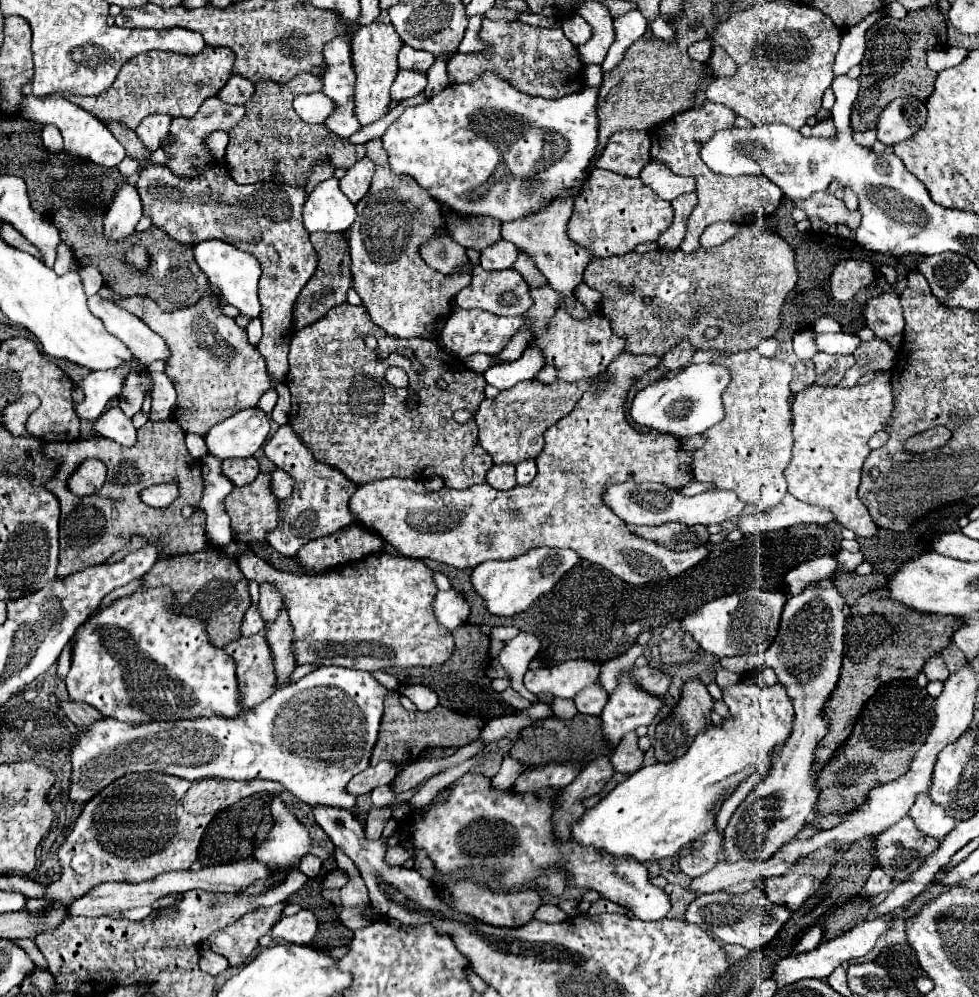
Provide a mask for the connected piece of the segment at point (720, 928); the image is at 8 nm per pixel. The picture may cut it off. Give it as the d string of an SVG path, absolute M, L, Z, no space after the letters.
M754 887L738 895L732 895L726 891L700 895L690 903L686 911L686 921L706 927L706 931L710 931L710 935L718 937L722 943L736 943L736 945L746 947L748 951L754 951L770 943L774 935L782 929L782 925L790 919L790 915L792 915L790 909L770 903L766 893L760 887Z

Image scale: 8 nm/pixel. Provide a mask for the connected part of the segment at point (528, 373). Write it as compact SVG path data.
M528 347L526 355L522 355L518 361L512 363L502 363L502 365L494 365L490 367L484 377L488 381L488 385L496 387L496 389L510 389L520 381L526 379L534 379L536 373L544 367L544 357L538 349Z

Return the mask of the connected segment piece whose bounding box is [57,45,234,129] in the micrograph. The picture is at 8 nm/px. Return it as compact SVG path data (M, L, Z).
M206 45L196 55L150 51L146 55L136 55L126 65L122 65L116 81L102 95L74 96L62 91L57 94L84 107L100 121L120 121L126 127L136 129L144 117L154 113L170 113L172 117L194 117L198 113L198 107L226 85L232 75L232 65L234 53L228 47Z

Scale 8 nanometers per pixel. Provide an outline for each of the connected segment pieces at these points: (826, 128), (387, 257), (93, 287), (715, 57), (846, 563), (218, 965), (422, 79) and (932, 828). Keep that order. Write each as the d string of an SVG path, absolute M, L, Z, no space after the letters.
M832 117L824 119L824 121L818 121L814 127L804 125L804 127L800 129L800 133L802 133L802 135L806 135L806 137L826 137L826 139L832 139L832 137L836 135Z
M380 139L368 141L366 147L368 147L366 155L376 163L376 173L368 195L356 203L358 217L348 231L354 289L362 297L362 305L366 307L370 319L388 335L394 335L400 339L420 337L420 339L438 341L438 335L446 325L446 319L452 315L452 301L456 293L470 283L470 277L442 275L432 267L428 267L426 263L422 263L422 257L418 255L418 247L436 237L436 231L444 223L442 207L436 199L426 195L426 191L422 191L412 179L402 179L402 175L394 175L394 171L390 171L390 163L386 159L386 151Z
M86 265L84 269L80 269L80 279L82 279L86 295L98 293L98 289L104 285L102 283L102 273L94 265Z
M714 45L714 51L712 51L712 57L710 57L710 69L716 77L726 77L726 75L734 75L736 71L736 63L726 55L726 51L718 45Z
M840 551L834 559L838 561L836 573L840 573L840 571L854 571L864 561L862 553L850 553L850 551Z
M202 949L200 951L200 969L210 975L218 975L228 969L228 961L210 949Z
M400 69L392 85L392 101L404 101L404 99L416 97L424 89L426 89L426 73Z
M918 795L914 807L910 809L910 817L916 821L916 827L924 833L924 835L932 835L936 839L948 835L956 821L950 819L950 815L946 815L946 811L942 811L942 807L938 807L930 795Z

